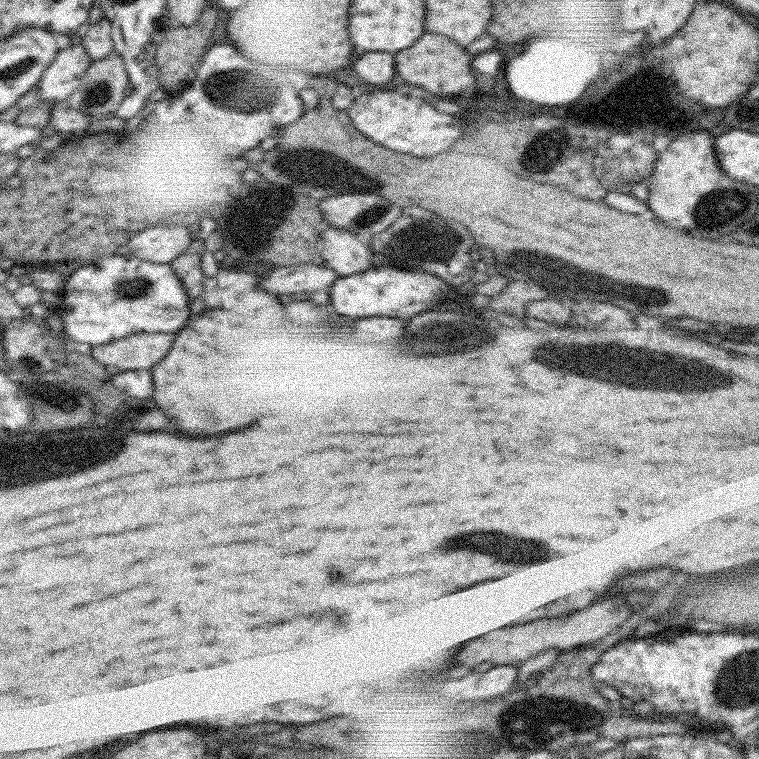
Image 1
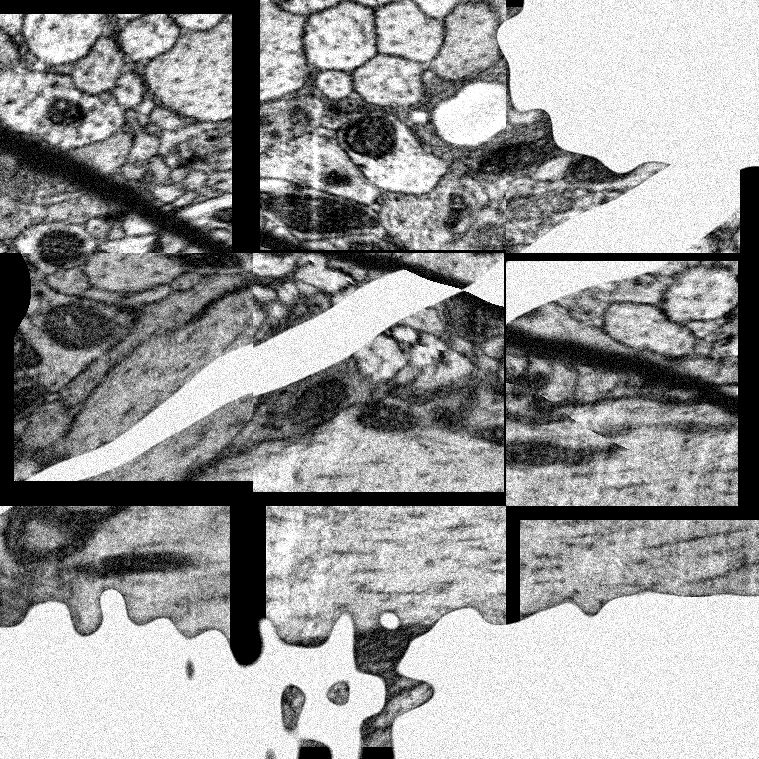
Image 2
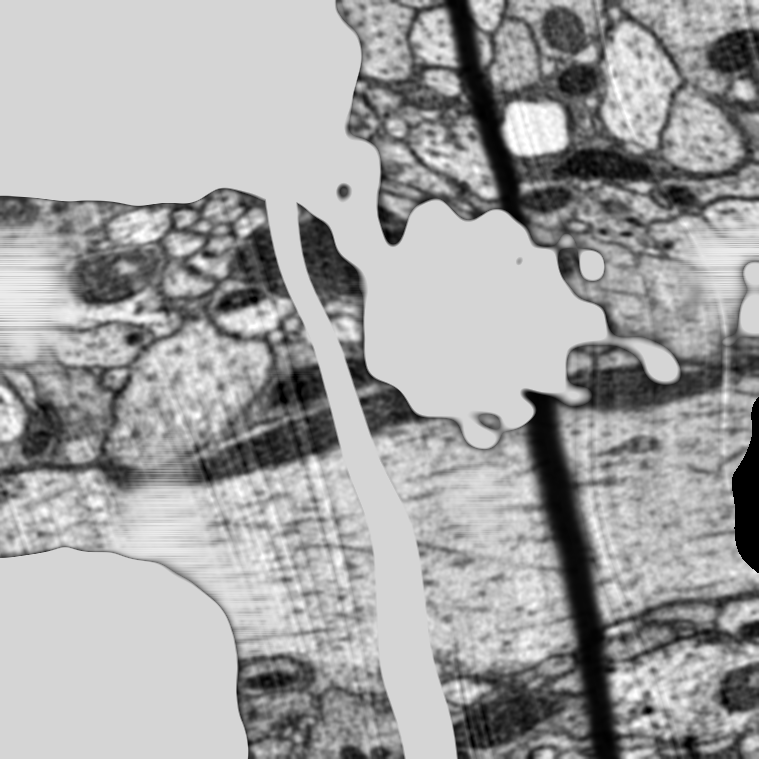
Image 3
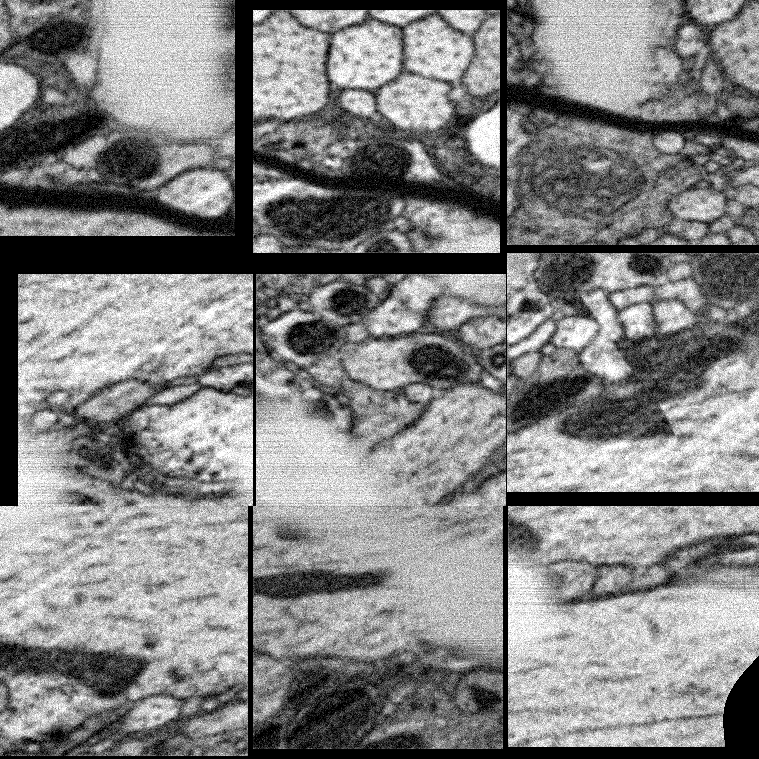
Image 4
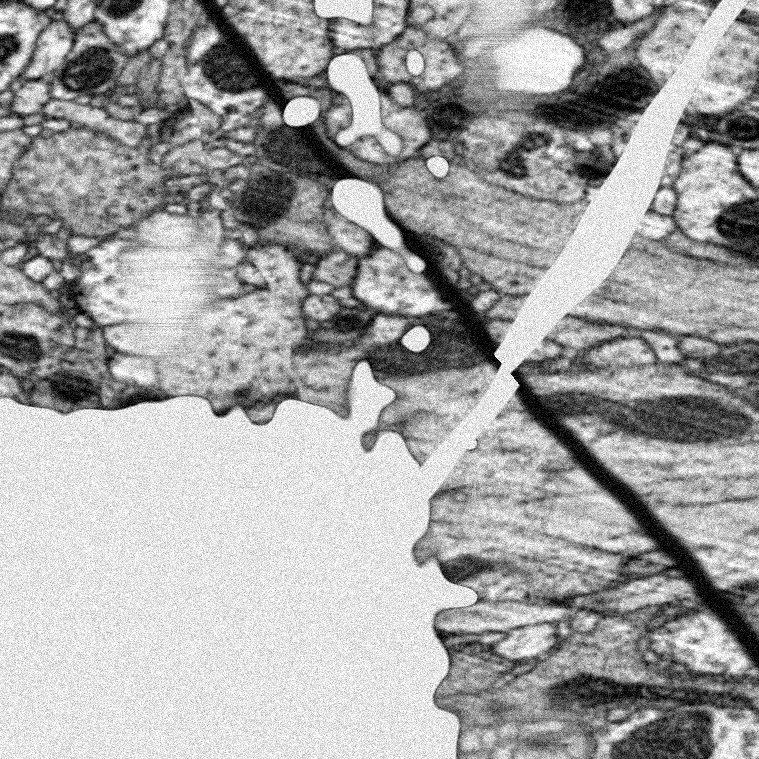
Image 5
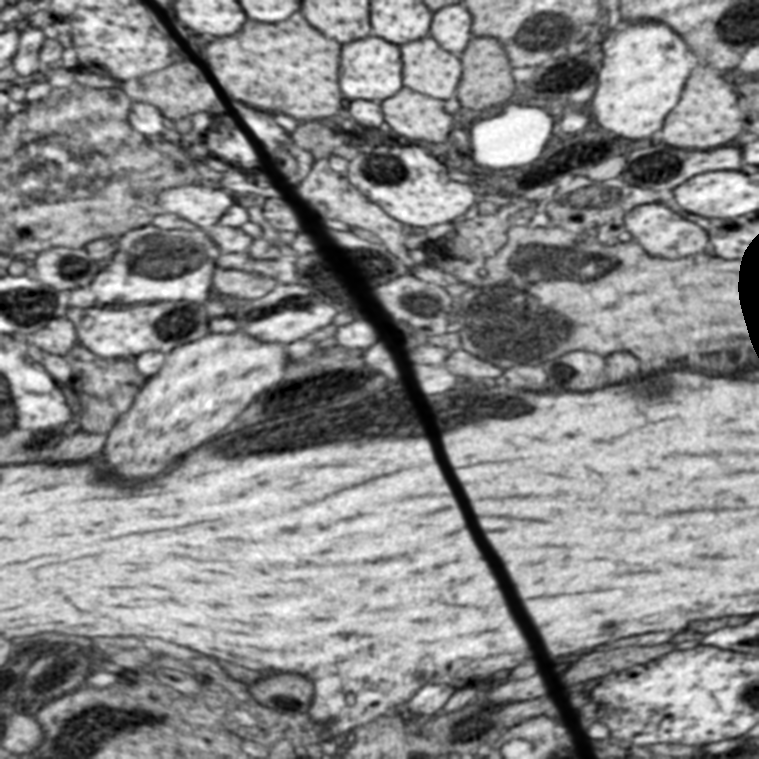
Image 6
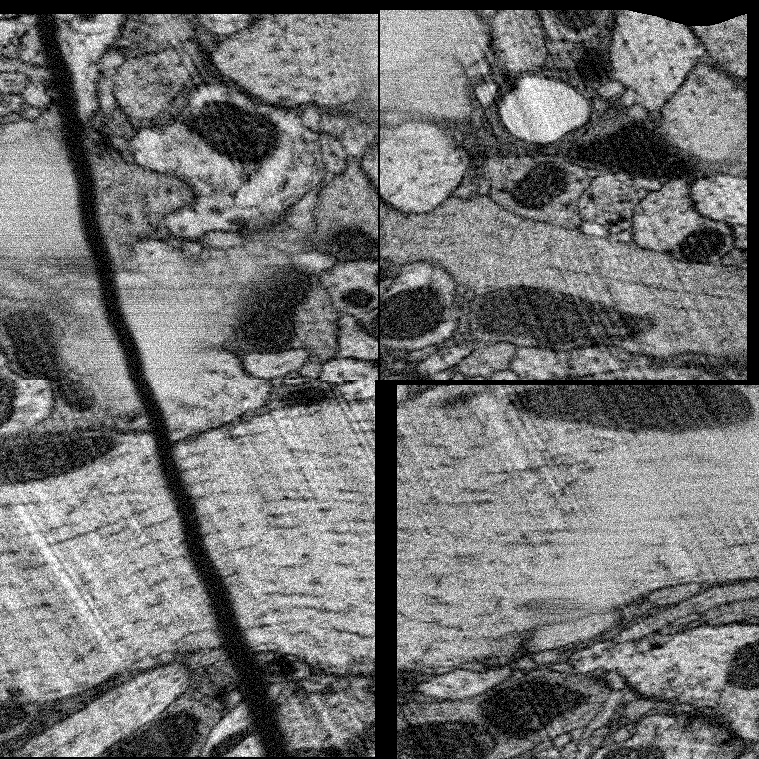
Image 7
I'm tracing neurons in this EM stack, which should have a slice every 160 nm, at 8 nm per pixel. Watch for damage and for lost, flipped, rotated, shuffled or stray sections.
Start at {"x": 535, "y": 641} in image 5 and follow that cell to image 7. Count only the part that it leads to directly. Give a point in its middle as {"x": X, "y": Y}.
{"x": 461, "y": 685}

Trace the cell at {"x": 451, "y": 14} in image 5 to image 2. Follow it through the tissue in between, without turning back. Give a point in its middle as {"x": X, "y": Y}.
{"x": 404, "y": 31}

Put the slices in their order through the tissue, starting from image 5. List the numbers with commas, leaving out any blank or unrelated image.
5, 1, 7, 3, 6, 4, 2

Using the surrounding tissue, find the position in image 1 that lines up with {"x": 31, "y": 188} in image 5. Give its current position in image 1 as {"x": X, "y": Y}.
{"x": 31, "y": 207}

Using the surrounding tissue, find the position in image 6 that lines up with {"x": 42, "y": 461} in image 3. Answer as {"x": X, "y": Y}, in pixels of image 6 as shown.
{"x": 57, "y": 444}

